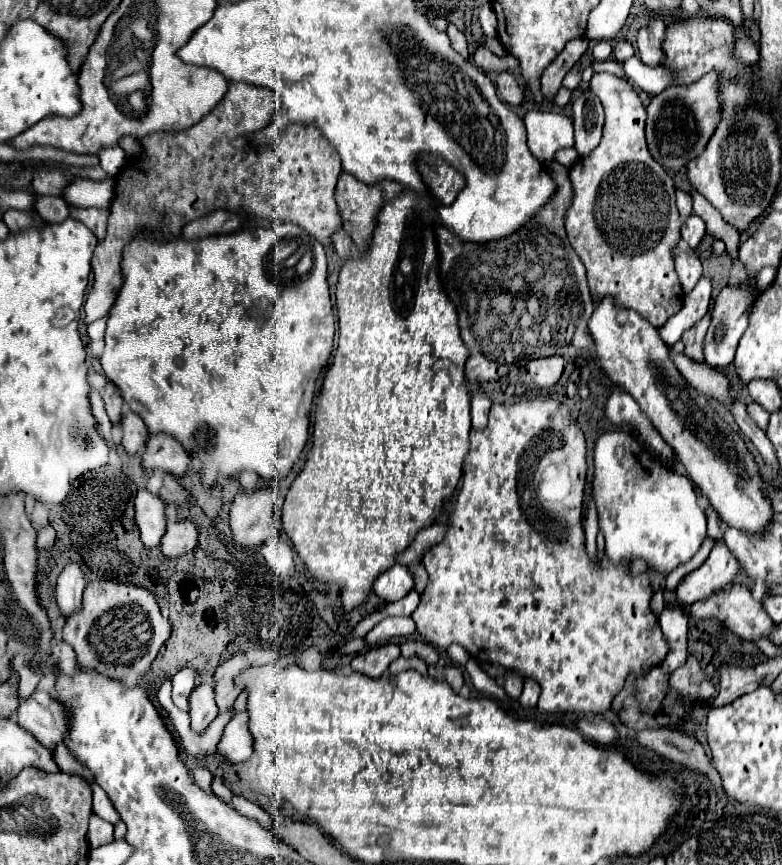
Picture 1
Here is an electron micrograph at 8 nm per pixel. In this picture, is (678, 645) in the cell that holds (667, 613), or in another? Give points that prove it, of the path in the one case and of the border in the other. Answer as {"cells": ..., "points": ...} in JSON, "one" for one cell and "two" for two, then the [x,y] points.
{"cells":"one","points":[[683,638]]}

